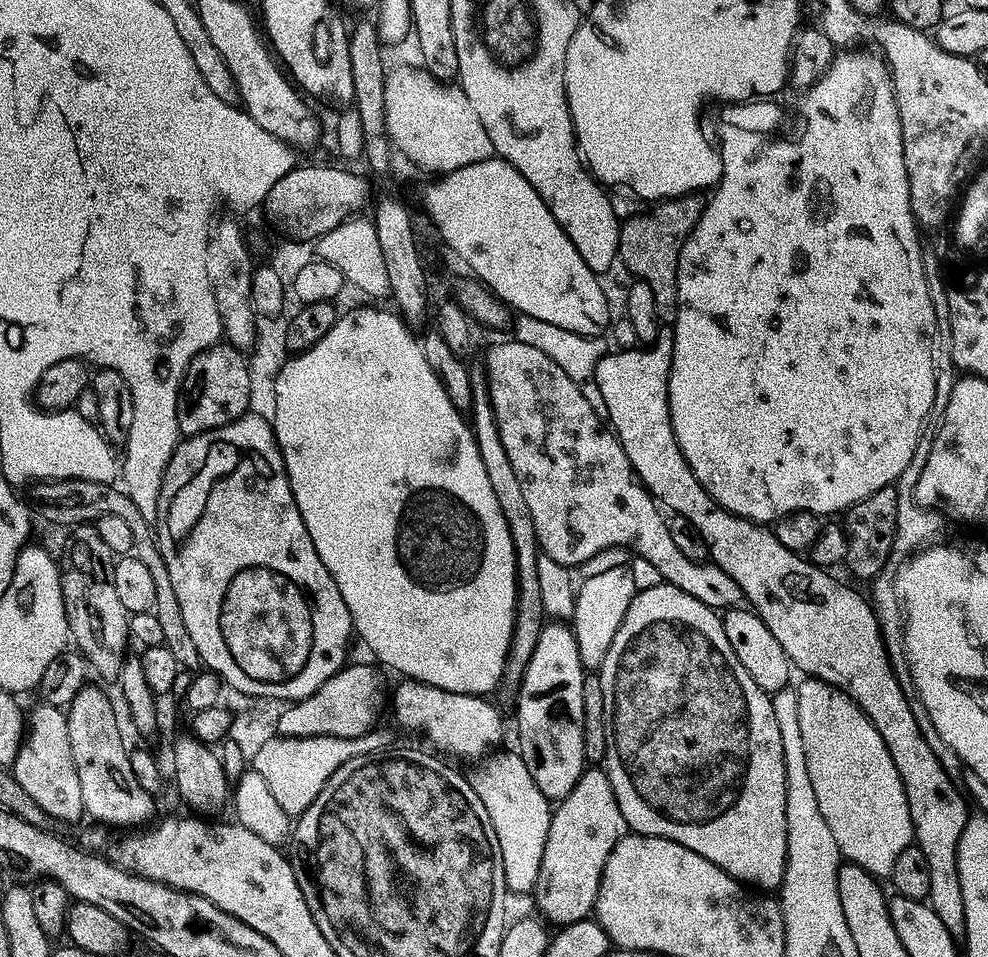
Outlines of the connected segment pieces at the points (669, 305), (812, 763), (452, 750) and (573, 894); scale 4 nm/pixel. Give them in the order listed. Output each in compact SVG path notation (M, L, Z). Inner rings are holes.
M694 190L694 194L680 196L673 204L665 201L659 212L639 214L631 217L621 225L621 232L634 230L634 244L630 244L630 258L620 256L625 269L630 270L637 281L650 286L658 306L661 323L675 323L676 316L681 310L682 298L679 292L679 276L684 263L684 252L696 236L704 209L708 207L711 195ZM634 226L634 228L630 228Z
M811 678L798 688L798 722L802 722L802 742L806 745L806 766L810 770L810 782L814 782L814 794L822 809L826 826L834 833L843 859L857 864L871 876L891 878L894 868L906 849L913 847L916 831L910 818L910 802L906 798L906 786L902 786L902 774L882 742L882 734L866 718L866 714L844 692L839 692L821 680Z
M405 679L396 688L396 697L391 697L390 708L396 711L396 720L408 732L425 736L440 754L449 752L452 756L465 756L468 760L480 760L491 748L504 740L504 720L491 703L482 696L463 696L438 690L417 680Z
M600 766L589 767L578 786L574 786L572 793L559 801L552 814L540 878L534 893L536 904L540 907L539 915L549 925L582 922L595 913L600 883L610 854L629 832L607 771Z

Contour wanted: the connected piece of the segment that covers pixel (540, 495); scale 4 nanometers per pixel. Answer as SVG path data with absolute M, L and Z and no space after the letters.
M512 338L509 344L496 344L489 350L486 369L489 396L501 432L499 445L506 450L506 458L510 458L510 466L518 476L526 506L530 506L530 514L534 518L543 555L549 556L562 567L576 570L603 551L627 548L660 570L662 578L670 586L690 594L690 598L698 598L698 602L707 608L736 610L745 603L744 591L738 582L734 582L734 578L730 578L730 574L726 574L726 570L711 562L691 560L677 547L661 505L640 483L640 477L632 468L626 450L606 427L601 416L592 409L590 402L582 398L582 390L570 382L566 370L562 370L558 362L542 354L542 350L534 350L534 346L526 346Z

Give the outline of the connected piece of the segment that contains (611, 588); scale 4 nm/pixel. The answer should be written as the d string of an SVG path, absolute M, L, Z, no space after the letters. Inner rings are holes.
M631 567L616 568L603 575L586 578L577 589L575 614L572 629L578 642L579 656L587 671L598 672L603 669L614 638L629 613L630 606L636 597Z

